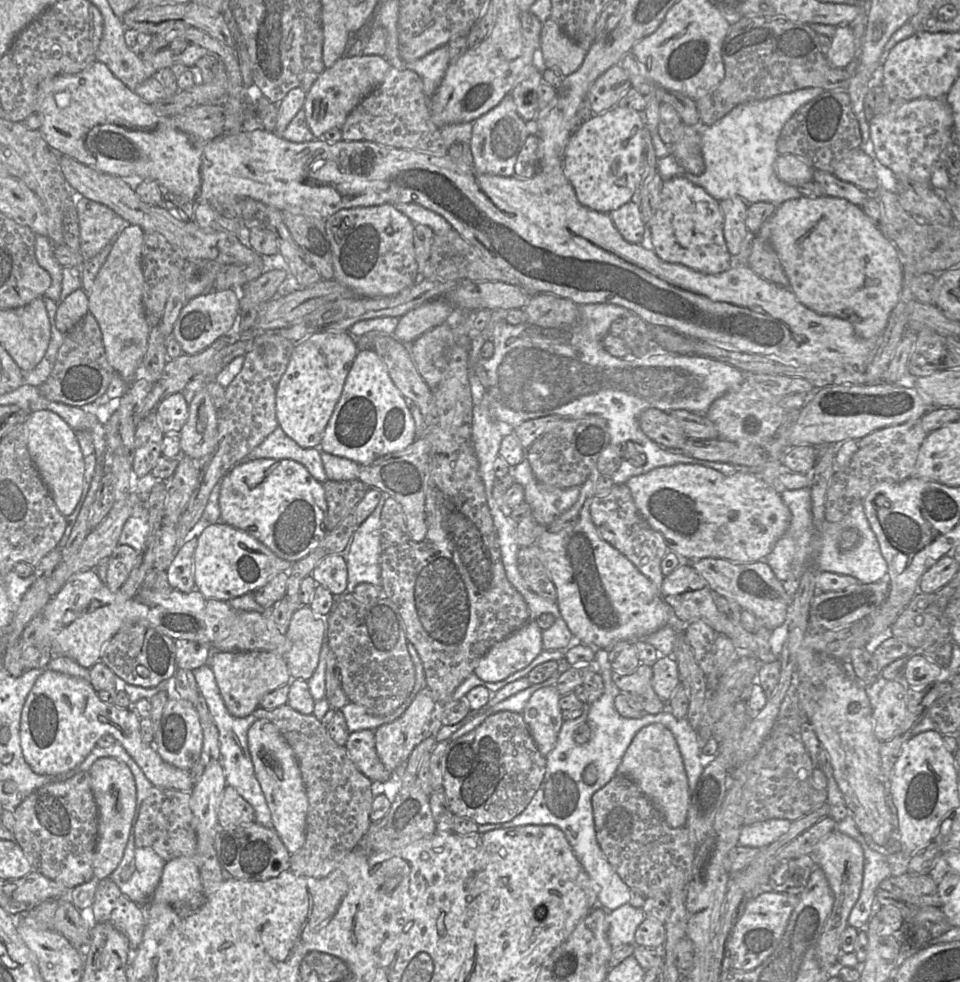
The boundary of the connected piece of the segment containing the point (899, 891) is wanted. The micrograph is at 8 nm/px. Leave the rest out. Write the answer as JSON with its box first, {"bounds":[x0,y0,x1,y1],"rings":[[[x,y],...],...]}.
{"bounds":[879,873,940,908],"rings":[[[904,873],[891,875],[884,879],[879,887],[916,906],[933,906],[940,908],[937,883],[931,875]]]}

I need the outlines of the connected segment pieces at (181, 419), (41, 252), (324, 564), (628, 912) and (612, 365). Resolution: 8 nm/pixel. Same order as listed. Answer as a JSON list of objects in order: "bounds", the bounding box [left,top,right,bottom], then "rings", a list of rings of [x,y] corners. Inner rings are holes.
[{"bounds":[156,392,189,434],"rings":[[[181,392],[167,396],[156,409],[156,416],[164,434],[180,433],[189,415],[189,404]]]},{"bounds":[35,236,62,302],"rings":[[[36,236],[35,256],[39,265],[45,269],[51,277],[51,285],[43,297],[60,302],[62,290],[62,266],[53,255],[54,244],[47,236]]]},{"bounds":[310,554,349,596],"rings":[[[341,554],[323,558],[310,575],[317,585],[328,589],[334,596],[341,596],[349,590],[346,560]]]},{"bounds":[607,903,646,948],"rings":[[[628,903],[608,912],[607,935],[612,948],[635,944],[635,932],[646,917],[642,908],[635,908]]]},{"bounds":[450,303,745,703],"rings":[[[604,303],[580,305],[579,311],[580,315],[577,323],[567,330],[547,329],[528,323],[512,325],[504,319],[499,320],[491,337],[491,341],[494,344],[494,353],[490,358],[482,358],[480,356],[481,347],[485,342],[482,334],[479,332],[471,334],[472,351],[470,350],[469,353],[468,371],[470,371],[470,368],[474,369],[476,374],[476,364],[478,363],[487,371],[489,381],[489,386],[484,393],[483,399],[475,400],[475,405],[473,405],[472,442],[479,463],[479,475],[485,487],[487,503],[497,530],[505,573],[512,586],[524,597],[529,608],[529,621],[537,620],[539,616],[546,613],[552,614],[556,621],[550,628],[542,632],[543,651],[527,667],[495,683],[485,682],[472,673],[454,691],[450,703],[457,702],[477,686],[485,687],[491,693],[495,693],[507,684],[526,677],[539,664],[563,659],[566,654],[558,651],[558,649],[565,648],[573,637],[565,620],[561,617],[557,602],[552,602],[529,590],[518,570],[517,553],[520,549],[516,541],[516,525],[518,522],[506,517],[492,494],[493,485],[496,480],[493,465],[495,459],[499,456],[499,448],[503,439],[503,435],[498,429],[497,421],[508,423],[515,428],[527,420],[549,415],[558,415],[568,419],[579,419],[592,414],[602,417],[607,422],[611,450],[618,455],[618,458],[623,458],[619,463],[619,467],[610,476],[615,485],[626,484],[631,477],[645,474],[654,468],[676,464],[700,465],[714,469],[726,476],[731,476],[738,472],[738,469],[732,464],[700,460],[682,451],[671,451],[663,448],[643,433],[638,423],[638,417],[644,410],[649,408],[656,408],[666,413],[670,413],[673,410],[686,410],[695,414],[706,414],[716,399],[740,387],[745,380],[745,374],[735,367],[717,360],[696,355],[675,355],[665,351],[652,352],[641,358],[626,360],[616,358],[604,349],[602,340],[609,333],[611,323],[615,319],[627,317],[631,312],[622,306]],[[628,447],[634,447],[637,450],[637,456],[640,460],[626,460],[623,455]]]}]

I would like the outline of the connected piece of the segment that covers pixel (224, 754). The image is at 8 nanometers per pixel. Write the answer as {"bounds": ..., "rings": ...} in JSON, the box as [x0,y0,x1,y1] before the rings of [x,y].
{"bounds":[193,664,272,829],"rings":[[[209,664],[193,670],[193,673],[200,694],[204,697],[212,720],[219,731],[220,759],[218,759],[218,761],[221,762],[223,767],[227,785],[233,787],[238,794],[252,806],[255,811],[255,822],[272,829],[271,812],[267,806],[261,786],[255,776],[248,748],[247,732],[250,726],[258,719],[252,714],[244,718],[238,718],[229,713],[220,694],[213,670]]]}

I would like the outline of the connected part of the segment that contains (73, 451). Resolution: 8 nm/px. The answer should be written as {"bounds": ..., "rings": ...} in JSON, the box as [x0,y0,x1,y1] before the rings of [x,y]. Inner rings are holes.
{"bounds":[23,410,85,517],"rings":[[[50,410],[32,412],[23,425],[31,459],[58,510],[67,517],[77,506],[84,484],[85,462],[76,431]]]}

